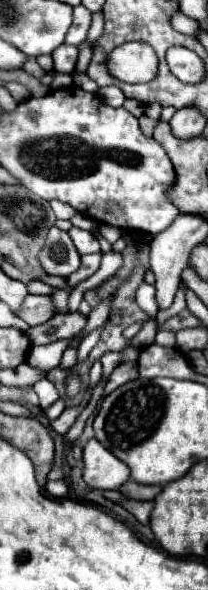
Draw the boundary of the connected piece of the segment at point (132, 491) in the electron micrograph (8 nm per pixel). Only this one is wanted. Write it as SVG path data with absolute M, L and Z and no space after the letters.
M130 480L124 486L120 486L120 492L124 492L128 498L136 498L136 500L154 500L160 490L162 490L160 486L144 486L144 484L130 482Z

